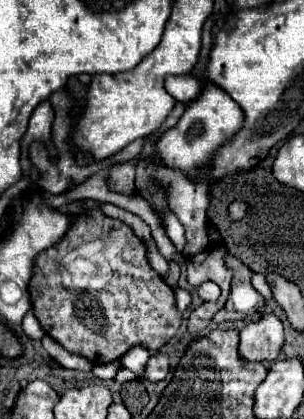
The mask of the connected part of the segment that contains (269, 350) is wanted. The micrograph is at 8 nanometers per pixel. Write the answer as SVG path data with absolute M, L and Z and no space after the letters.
M270 313L240 331L240 357L244 361L276 361L284 345L282 321Z

